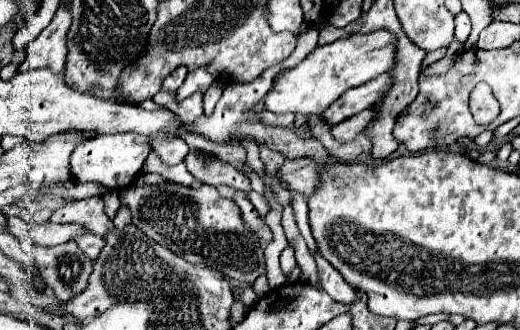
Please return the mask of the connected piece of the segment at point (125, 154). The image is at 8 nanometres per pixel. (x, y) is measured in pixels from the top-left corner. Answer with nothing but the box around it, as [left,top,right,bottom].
[70,134,152,190]

